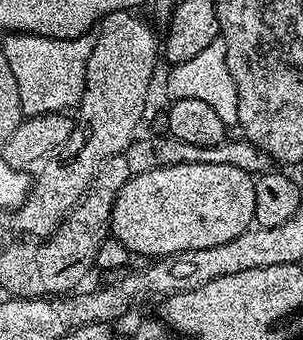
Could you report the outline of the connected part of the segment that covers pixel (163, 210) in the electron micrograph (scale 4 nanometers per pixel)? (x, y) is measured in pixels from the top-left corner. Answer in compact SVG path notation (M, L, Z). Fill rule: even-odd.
M180 164L179 166L167 166L166 168L153 168L150 172L141 172L135 178L131 178L119 190L119 194L113 203L111 218L109 219L109 230L112 239L123 242L127 250L134 257L149 256L145 258L160 258L170 256L183 250L203 250L206 246L219 246L222 242L229 242L231 238L237 238L248 228L254 227L255 221L255 186L253 185L254 177L243 170L235 170L235 166L219 166L218 164Z

